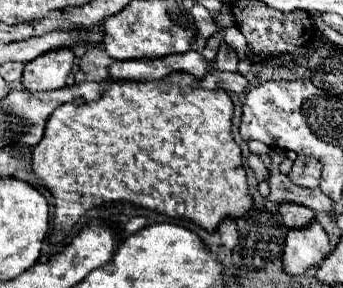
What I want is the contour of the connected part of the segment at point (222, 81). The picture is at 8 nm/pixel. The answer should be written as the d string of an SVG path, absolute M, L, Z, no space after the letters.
M209 69L211 73L207 73L203 79L201 79L201 87L205 89L215 89L215 87L221 87L229 93L245 93L249 89L249 81L239 75L239 73L227 73L227 71L219 71L219 69Z

